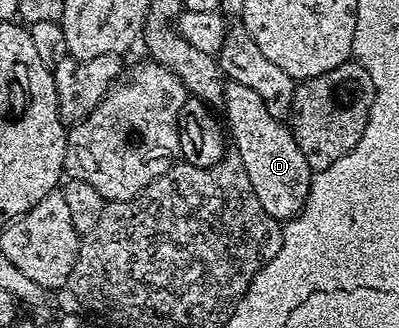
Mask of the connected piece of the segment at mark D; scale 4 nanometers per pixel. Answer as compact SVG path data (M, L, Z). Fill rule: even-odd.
M232 80L225 82L222 115L231 142L232 139L234 141L235 154L242 157L246 175L262 204L262 209L281 221L299 215L309 195L309 185L314 172L298 143L294 141L291 128L267 112L262 97L255 93L254 89Z

